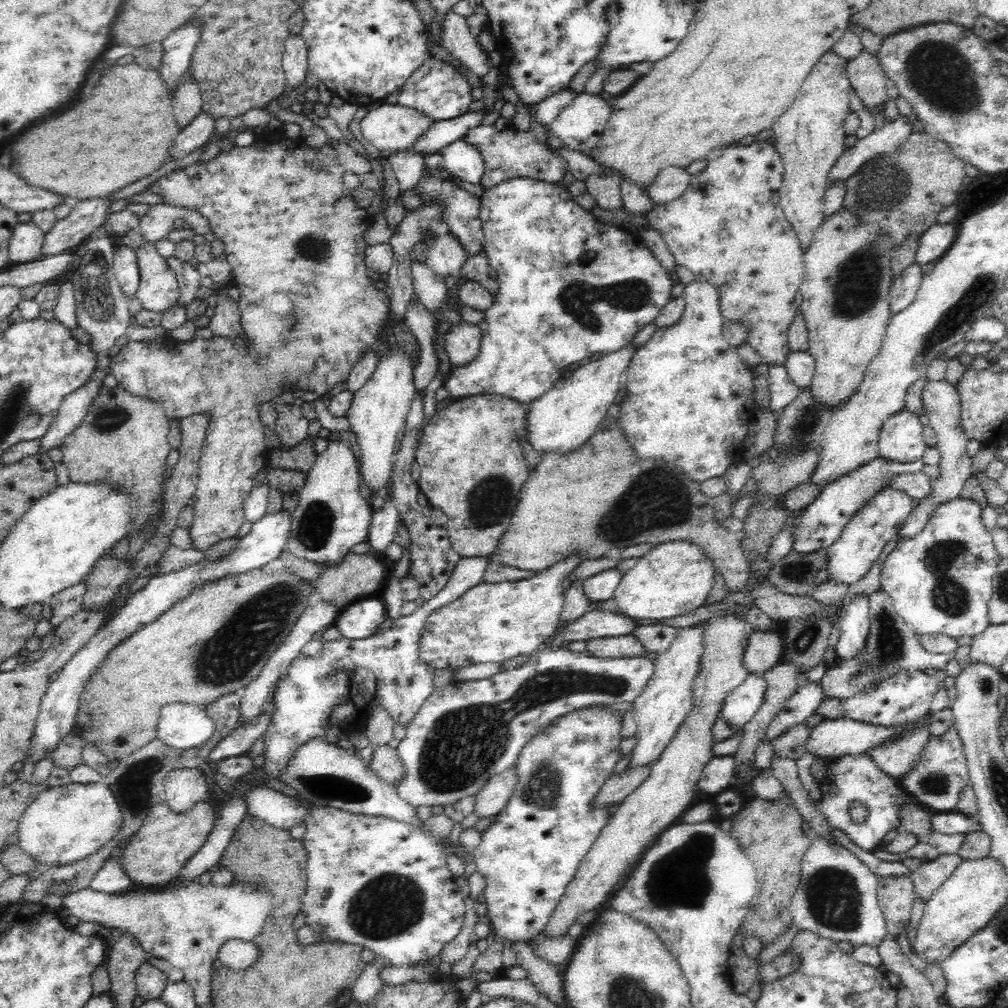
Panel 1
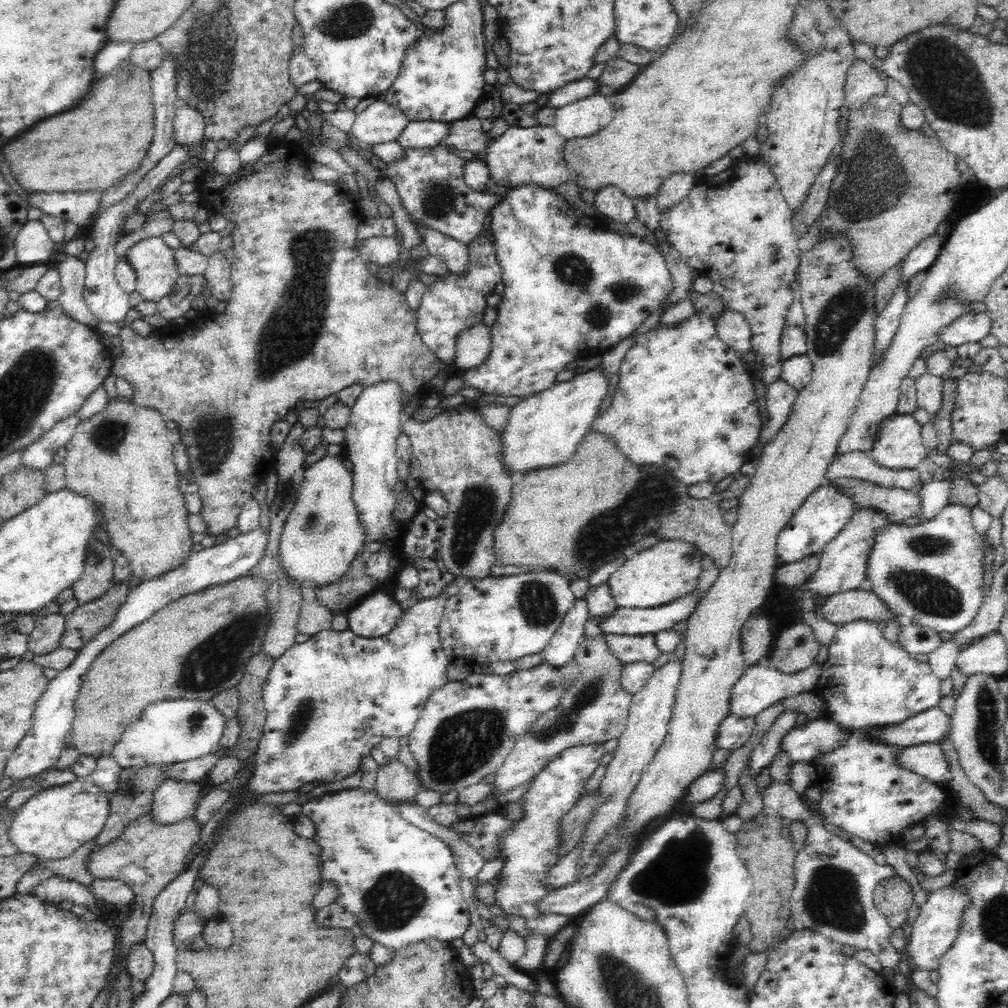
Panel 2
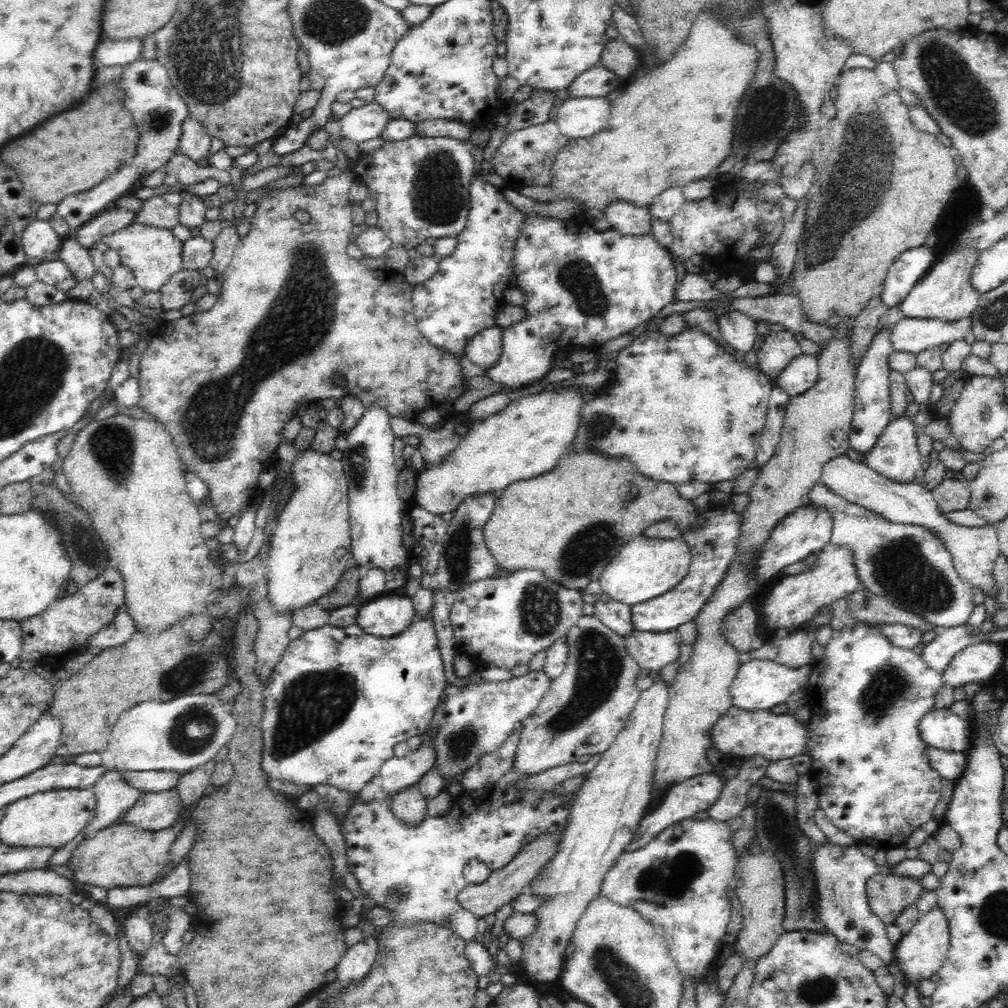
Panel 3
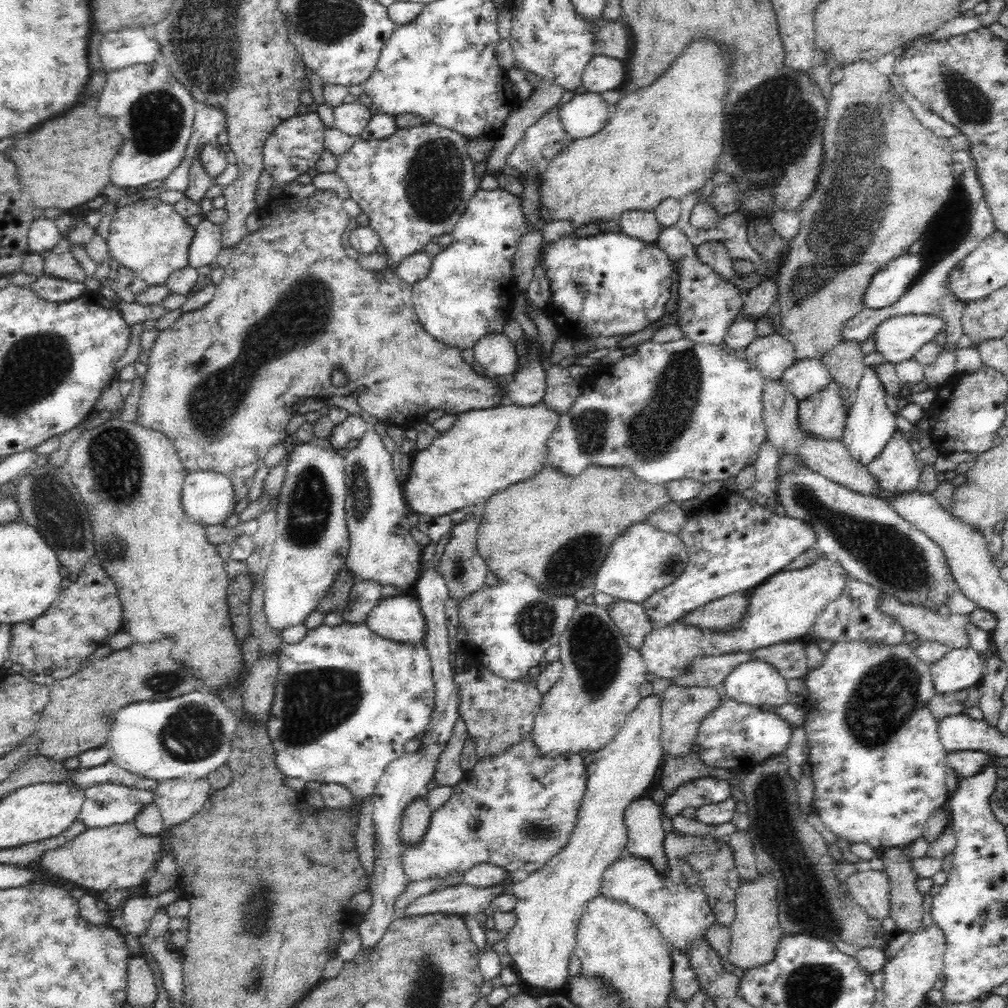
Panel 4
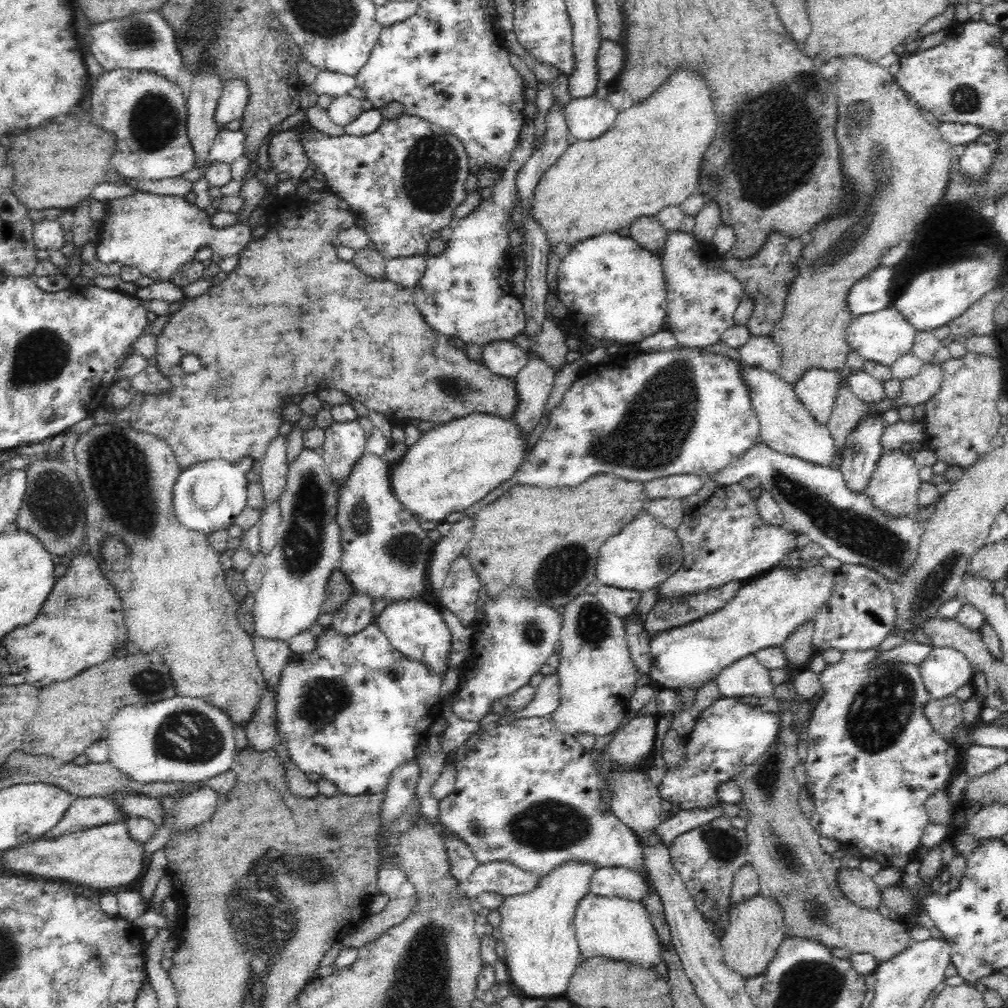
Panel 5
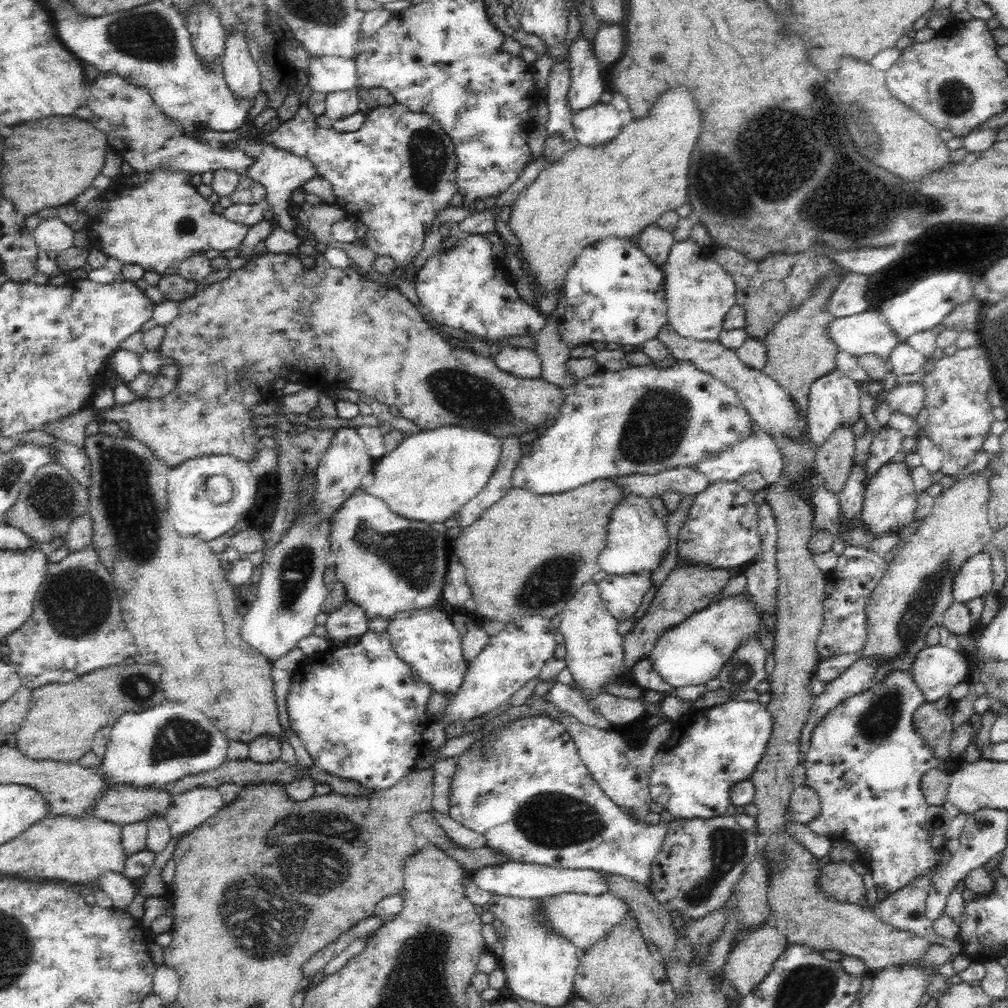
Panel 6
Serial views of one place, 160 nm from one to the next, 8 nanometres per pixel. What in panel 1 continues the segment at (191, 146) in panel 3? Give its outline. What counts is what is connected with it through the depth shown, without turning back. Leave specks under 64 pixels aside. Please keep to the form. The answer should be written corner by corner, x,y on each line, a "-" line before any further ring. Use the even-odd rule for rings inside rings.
188,71
184,73
173,94
173,108
178,120
177,126
181,130
203,111
200,85

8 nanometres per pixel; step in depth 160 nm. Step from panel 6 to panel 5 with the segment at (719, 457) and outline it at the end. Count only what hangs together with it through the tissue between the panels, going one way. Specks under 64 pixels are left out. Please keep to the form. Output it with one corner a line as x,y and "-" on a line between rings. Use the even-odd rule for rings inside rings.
759,441
742,456
734,458
724,470
708,474
707,478
722,486
739,483
746,477
756,477
761,487
772,493
790,530
804,533
810,541
819,544
827,556
839,560
841,564
867,566
884,576
886,581
896,583
916,562
926,521
919,522
916,512
894,517
876,508
864,491
858,493
848,489
839,468
812,464
776,452

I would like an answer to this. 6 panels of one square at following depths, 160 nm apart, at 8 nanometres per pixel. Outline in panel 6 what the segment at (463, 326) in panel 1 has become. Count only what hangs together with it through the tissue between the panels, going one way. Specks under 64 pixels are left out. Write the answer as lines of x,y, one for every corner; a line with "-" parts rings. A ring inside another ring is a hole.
505,345
492,357
498,369
514,376
529,379
540,379
542,376
541,360
534,349

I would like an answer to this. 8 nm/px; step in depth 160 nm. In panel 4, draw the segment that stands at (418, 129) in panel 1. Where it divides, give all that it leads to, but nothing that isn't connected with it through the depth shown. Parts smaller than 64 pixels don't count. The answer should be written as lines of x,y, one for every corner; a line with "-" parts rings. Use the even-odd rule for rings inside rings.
359,101
334,108
334,127
346,135
358,137
364,133
374,114
374,109
364,106

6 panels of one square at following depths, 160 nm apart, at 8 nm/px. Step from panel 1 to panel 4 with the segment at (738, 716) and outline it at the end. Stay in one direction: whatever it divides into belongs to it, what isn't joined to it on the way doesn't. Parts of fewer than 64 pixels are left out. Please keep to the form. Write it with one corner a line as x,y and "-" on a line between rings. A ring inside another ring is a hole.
747,660
740,663
722,683
725,698
735,702
761,707
788,704
786,678
776,667
763,660

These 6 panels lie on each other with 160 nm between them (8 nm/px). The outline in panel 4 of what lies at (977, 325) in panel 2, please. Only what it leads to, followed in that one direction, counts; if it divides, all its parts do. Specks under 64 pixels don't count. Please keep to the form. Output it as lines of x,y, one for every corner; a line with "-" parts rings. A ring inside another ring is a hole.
904,315
884,320
872,330
876,351
893,365
912,359
923,344
945,331
945,322
936,315

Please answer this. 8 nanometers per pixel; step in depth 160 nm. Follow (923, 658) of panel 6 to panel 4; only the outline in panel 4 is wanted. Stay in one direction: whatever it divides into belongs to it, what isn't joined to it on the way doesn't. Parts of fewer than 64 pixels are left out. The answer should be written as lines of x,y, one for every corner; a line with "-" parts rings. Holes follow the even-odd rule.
971,647
951,649
940,661
930,664
936,692
948,694
978,686
984,676
986,661
987,656

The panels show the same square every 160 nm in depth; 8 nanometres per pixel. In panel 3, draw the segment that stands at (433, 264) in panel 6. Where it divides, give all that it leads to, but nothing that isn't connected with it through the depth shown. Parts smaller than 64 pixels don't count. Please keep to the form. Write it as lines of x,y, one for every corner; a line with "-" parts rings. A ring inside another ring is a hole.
480,172
472,177
469,186
471,196
470,212
466,229
458,234
454,254
438,259
436,274
415,285
412,292
413,315
417,320
417,329
422,338
430,344
449,352
462,356
465,348
472,340
472,336
494,325
496,311
507,302
503,292
513,283
513,254
516,238
524,226
525,214
512,206
506,199
505,191
496,189
488,181
480,177

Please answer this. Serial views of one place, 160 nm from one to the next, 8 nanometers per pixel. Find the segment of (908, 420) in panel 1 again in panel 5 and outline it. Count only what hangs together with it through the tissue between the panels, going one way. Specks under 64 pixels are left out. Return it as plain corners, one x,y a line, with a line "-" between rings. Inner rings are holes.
900,449
887,450
881,454
880,460
876,463
876,468
864,493
870,497
872,505
876,508
880,508
894,517
899,517
914,513
920,508
917,492
922,483
919,466
916,465
913,458
903,454

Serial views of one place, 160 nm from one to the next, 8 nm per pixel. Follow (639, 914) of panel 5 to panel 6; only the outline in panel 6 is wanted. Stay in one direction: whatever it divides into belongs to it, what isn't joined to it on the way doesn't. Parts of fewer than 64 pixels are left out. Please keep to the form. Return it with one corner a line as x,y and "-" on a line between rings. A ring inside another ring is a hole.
608,892
600,896
588,894
566,893
558,896
548,897
544,908
542,908
542,917
546,923
556,930
562,938
568,939
576,948
582,948
587,951
594,946
600,938
604,938
616,924
620,924
628,912
631,912
628,903

